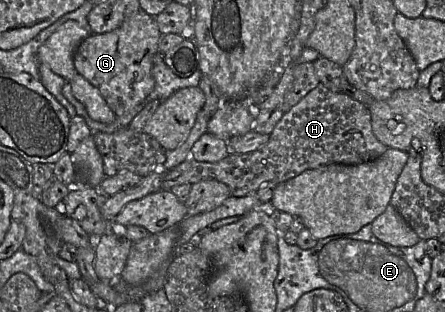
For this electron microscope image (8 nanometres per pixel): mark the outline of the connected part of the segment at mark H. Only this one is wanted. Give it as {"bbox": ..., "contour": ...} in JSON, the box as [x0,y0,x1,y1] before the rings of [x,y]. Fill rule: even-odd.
{"bbox":[161,82,388,197],"contour":[[[319,82],[313,90],[283,114],[264,146],[249,153],[228,154],[215,163],[188,158],[170,170],[161,168],[164,171],[161,189],[170,190],[176,185],[192,185],[213,179],[226,184],[231,196],[244,197],[255,193],[266,183],[277,185],[298,176],[305,170],[333,163],[356,165],[372,161],[388,148],[372,131],[371,113],[367,105],[346,93],[334,93]]]}

